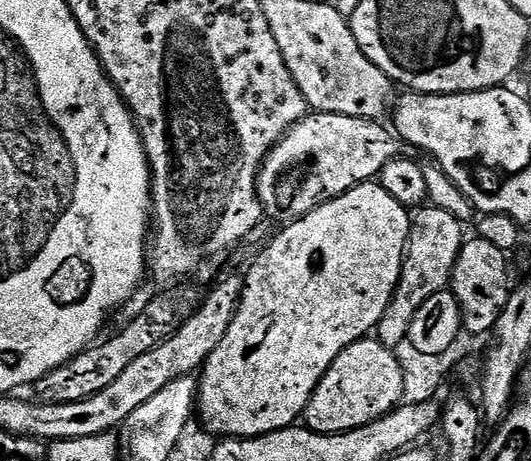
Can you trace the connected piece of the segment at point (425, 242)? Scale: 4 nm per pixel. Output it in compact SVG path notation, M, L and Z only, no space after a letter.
M425 205L414 212L410 237L403 256L401 277L375 330L376 338L384 346L396 350L401 342L408 340L413 317L416 316L421 305L450 284L456 257L465 242L462 227L464 227L462 220L453 217L443 209Z

